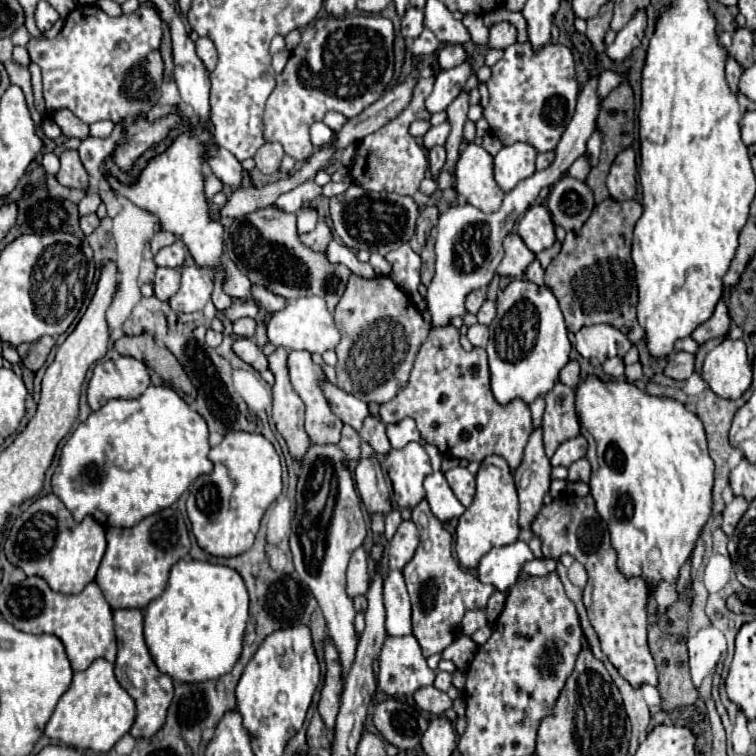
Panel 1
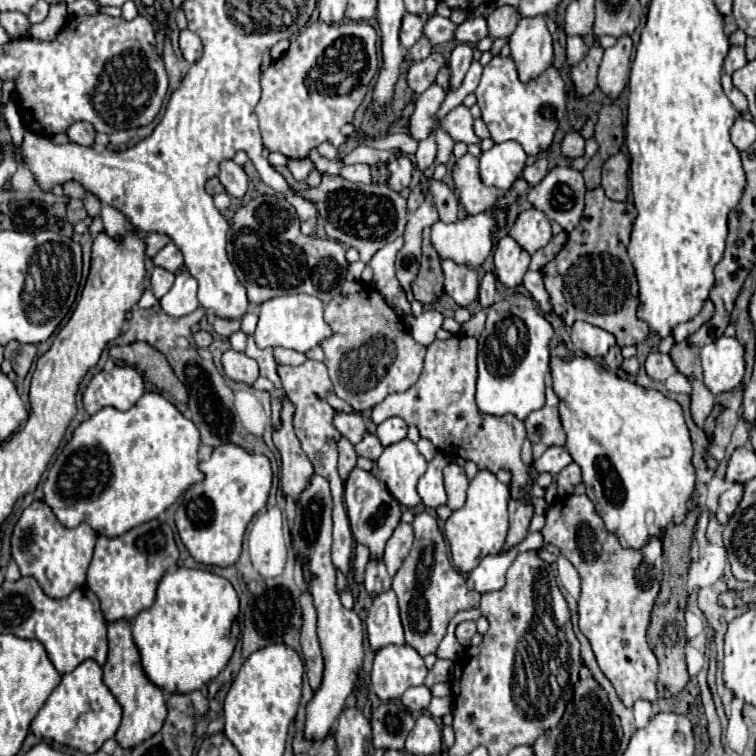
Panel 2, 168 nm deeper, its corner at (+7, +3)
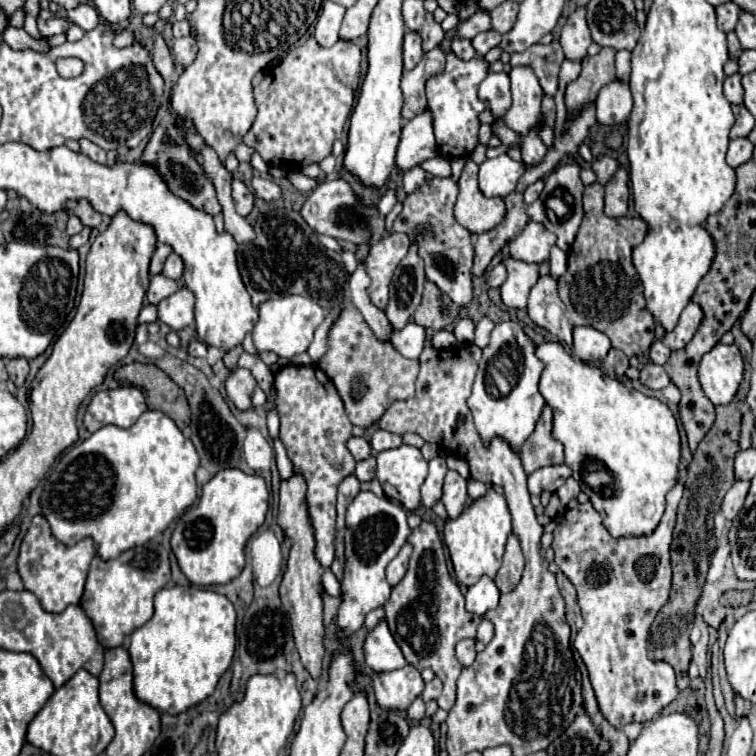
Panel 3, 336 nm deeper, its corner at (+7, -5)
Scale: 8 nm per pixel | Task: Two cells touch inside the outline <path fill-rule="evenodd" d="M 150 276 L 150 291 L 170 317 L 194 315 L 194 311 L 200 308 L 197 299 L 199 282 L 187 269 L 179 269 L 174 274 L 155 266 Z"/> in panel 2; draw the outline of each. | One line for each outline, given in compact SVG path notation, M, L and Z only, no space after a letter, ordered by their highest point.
M155 266L150 276L150 291L152 291L156 299L161 299L173 287L173 283L175 282L175 274L166 271L162 267Z
M187 269L176 271L175 282L161 299L158 299L161 308L170 317L183 317L194 315L194 311L200 308L197 294L199 282Z

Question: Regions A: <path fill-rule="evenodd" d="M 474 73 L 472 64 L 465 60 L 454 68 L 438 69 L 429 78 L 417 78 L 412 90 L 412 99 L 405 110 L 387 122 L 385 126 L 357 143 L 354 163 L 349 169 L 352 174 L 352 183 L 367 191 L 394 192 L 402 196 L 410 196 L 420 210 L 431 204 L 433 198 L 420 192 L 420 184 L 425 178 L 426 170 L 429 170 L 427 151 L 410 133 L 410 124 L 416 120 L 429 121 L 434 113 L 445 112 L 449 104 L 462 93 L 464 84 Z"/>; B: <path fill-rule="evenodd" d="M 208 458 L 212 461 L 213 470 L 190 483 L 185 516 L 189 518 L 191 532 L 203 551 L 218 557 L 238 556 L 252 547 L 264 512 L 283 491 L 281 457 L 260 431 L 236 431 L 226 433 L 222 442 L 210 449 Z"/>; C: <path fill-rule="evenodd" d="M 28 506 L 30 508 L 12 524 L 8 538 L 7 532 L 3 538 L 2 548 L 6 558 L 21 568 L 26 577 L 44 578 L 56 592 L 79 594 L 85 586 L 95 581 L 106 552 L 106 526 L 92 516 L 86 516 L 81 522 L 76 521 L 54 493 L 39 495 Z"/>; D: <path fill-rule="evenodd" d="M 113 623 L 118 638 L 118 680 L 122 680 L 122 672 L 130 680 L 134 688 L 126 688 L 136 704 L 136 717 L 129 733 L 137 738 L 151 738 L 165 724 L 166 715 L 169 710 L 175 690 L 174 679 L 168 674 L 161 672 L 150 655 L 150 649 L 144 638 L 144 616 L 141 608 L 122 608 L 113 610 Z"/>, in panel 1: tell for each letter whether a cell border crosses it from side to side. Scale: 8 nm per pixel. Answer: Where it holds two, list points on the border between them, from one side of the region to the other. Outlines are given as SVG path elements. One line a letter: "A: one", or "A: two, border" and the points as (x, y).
A: two, border (434, 74), (432, 88), (424, 100), (424, 107), (430, 115)
B: one
C: one
D: one

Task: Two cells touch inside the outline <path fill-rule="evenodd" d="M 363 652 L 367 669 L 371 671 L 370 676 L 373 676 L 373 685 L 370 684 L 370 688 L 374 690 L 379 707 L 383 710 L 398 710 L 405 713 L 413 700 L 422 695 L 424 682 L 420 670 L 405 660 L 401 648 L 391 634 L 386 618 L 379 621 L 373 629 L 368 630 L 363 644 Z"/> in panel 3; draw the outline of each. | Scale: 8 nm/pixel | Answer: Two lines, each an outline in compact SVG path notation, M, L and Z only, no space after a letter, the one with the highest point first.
M386 618L368 630L363 644L364 659L371 673L393 671L407 665L401 648L391 634Z
M407 664L393 671L371 673L376 702L383 710L398 710L405 713L416 697L422 695L424 689L420 670Z

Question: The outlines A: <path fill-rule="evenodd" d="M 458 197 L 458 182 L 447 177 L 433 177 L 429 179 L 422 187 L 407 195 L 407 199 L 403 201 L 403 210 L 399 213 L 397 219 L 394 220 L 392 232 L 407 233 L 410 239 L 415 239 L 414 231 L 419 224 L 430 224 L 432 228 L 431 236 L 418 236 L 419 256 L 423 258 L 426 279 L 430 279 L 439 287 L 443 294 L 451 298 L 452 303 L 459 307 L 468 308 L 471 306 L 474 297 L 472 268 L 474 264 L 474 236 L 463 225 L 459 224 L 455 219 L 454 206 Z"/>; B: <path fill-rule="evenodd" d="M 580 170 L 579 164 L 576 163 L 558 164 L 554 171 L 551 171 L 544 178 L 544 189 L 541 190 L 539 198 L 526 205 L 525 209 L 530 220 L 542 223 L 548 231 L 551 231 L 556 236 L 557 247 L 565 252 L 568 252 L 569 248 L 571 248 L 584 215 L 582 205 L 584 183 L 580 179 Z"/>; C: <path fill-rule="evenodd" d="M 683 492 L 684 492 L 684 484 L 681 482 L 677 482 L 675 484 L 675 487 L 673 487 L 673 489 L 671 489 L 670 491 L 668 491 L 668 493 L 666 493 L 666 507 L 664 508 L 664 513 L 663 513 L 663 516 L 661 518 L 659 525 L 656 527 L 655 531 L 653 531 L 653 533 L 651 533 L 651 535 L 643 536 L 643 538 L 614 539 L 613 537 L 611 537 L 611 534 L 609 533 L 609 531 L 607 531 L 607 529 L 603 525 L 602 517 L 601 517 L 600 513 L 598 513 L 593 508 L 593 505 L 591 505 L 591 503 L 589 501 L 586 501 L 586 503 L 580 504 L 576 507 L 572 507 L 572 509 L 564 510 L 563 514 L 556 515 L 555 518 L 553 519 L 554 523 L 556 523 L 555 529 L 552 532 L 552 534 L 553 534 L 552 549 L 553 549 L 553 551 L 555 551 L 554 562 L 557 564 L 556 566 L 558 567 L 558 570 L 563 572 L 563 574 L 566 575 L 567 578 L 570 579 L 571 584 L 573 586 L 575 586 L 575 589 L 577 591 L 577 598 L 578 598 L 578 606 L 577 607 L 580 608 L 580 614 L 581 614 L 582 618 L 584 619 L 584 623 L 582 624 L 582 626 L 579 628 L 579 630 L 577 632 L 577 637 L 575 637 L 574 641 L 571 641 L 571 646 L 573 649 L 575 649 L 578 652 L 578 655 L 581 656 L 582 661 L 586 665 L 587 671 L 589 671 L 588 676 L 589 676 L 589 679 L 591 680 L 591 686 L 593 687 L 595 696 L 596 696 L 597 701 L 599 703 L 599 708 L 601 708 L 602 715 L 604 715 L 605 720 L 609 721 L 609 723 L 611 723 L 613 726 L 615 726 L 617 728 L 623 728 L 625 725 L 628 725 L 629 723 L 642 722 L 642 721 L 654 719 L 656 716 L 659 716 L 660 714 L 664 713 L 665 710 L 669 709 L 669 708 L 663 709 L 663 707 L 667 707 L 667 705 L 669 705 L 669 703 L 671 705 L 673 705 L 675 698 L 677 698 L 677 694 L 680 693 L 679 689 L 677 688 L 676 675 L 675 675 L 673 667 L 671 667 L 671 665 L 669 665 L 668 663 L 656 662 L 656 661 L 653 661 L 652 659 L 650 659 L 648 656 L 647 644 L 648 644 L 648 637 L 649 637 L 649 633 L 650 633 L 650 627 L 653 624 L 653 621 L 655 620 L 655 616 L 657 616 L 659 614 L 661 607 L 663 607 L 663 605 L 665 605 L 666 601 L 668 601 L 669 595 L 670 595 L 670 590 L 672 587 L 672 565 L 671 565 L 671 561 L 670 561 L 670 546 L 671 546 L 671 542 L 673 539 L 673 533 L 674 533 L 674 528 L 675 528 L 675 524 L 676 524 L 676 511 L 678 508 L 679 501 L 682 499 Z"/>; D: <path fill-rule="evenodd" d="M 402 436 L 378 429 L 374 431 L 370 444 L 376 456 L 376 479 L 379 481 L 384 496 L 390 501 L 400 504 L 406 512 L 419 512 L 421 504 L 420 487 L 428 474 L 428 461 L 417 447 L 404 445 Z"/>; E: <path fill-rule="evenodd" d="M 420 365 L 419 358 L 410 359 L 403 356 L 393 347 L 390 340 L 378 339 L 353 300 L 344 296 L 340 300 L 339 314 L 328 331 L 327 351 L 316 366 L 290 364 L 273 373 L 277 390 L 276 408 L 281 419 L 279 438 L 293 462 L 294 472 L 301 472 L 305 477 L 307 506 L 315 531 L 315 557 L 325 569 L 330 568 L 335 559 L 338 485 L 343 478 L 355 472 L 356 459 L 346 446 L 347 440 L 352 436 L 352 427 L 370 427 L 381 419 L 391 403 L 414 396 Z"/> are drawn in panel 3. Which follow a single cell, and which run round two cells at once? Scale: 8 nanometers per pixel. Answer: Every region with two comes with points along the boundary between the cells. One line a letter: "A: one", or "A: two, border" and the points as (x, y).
A: one
B: one
C: one
D: two, border (403, 445), (380, 450), (375, 454)
E: two, border (316, 366), (332, 382), (342, 400), (347, 418), (354, 425)

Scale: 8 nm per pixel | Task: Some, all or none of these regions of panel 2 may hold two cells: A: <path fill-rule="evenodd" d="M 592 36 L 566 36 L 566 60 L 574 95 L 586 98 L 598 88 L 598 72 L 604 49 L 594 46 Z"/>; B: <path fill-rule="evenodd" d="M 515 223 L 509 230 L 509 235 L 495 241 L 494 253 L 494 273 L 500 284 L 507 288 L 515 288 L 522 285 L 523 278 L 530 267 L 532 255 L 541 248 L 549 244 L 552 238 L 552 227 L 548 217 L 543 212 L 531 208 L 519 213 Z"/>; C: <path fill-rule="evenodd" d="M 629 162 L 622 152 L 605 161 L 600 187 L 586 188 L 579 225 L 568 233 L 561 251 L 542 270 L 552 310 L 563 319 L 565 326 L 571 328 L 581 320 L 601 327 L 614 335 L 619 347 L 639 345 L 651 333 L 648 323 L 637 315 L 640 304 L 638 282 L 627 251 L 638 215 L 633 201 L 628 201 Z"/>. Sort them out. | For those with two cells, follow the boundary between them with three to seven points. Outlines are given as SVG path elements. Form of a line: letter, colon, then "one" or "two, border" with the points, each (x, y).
A: two, border (584, 38), (587, 51), (583, 58), (570, 70)
B: two, border (508, 235), (520, 246), (531, 255)
C: two, border (600, 185), (603, 192), (609, 198), (617, 201), (627, 201)

